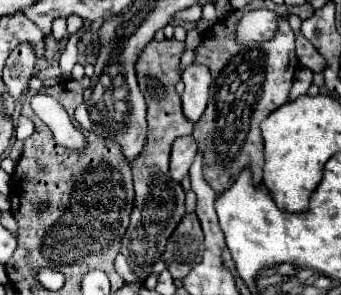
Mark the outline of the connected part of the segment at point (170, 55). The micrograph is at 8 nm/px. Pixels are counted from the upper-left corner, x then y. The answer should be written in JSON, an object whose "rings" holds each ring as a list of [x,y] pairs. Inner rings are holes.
{"rings":[[[164,40],[164,42],[150,42],[138,58],[136,72],[138,84],[148,104],[148,132],[146,144],[142,152],[132,160],[132,176],[134,176],[134,210],[130,216],[128,232],[122,238],[120,254],[128,258],[128,264],[136,274],[148,276],[152,272],[152,264],[164,254],[166,242],[172,230],[184,216],[184,190],[180,182],[174,182],[168,172],[170,150],[172,142],[180,136],[192,134],[194,124],[182,114],[180,96],[176,94],[174,86],[180,80],[180,56],[184,52],[184,42]]]}

